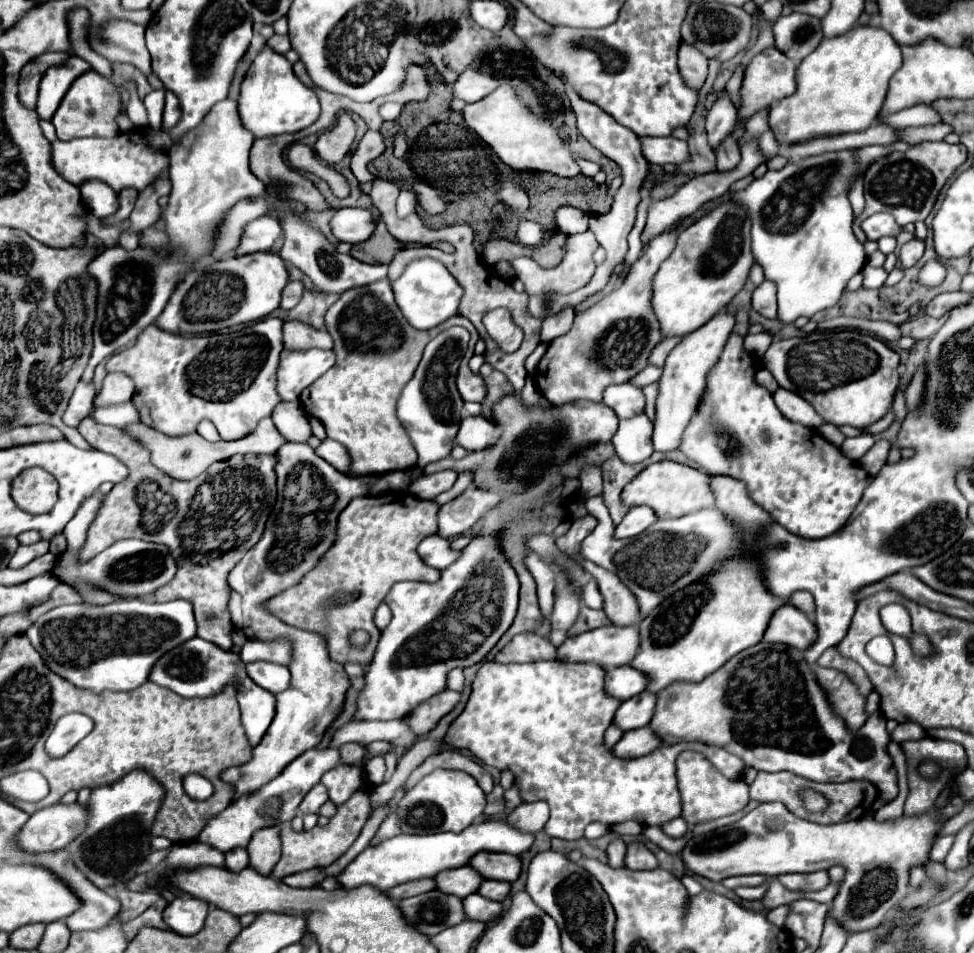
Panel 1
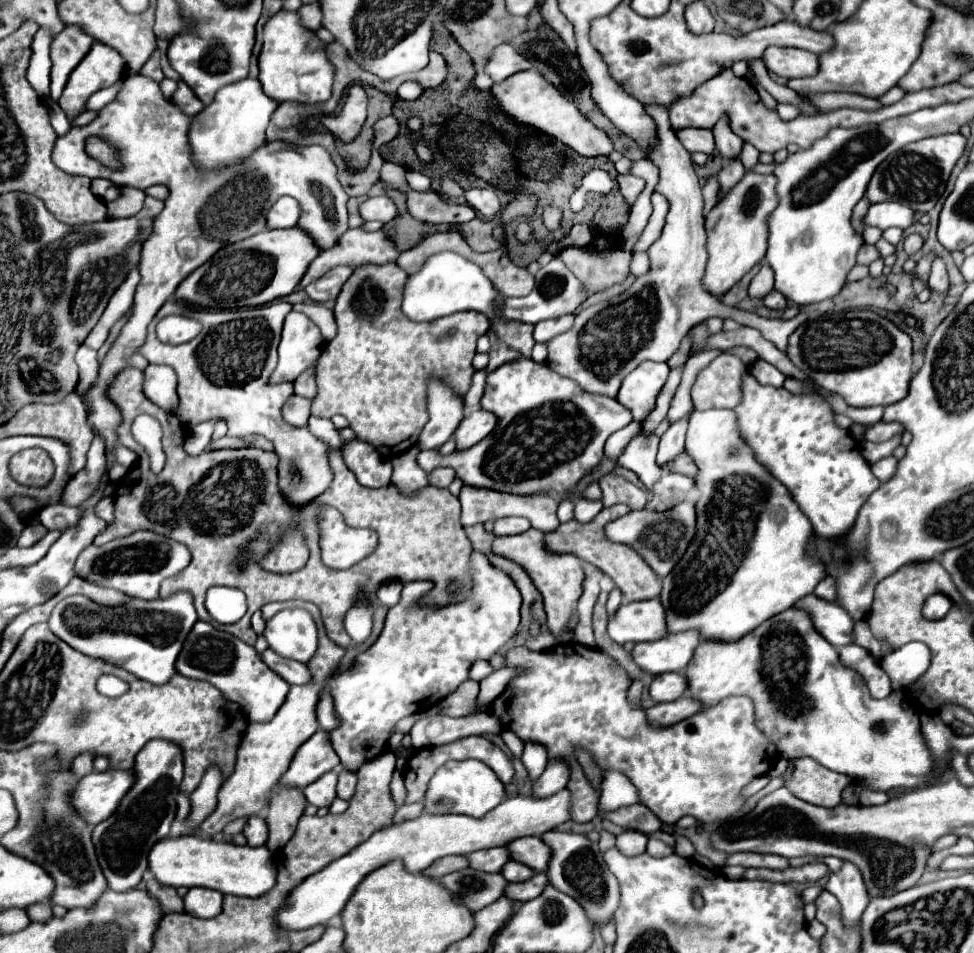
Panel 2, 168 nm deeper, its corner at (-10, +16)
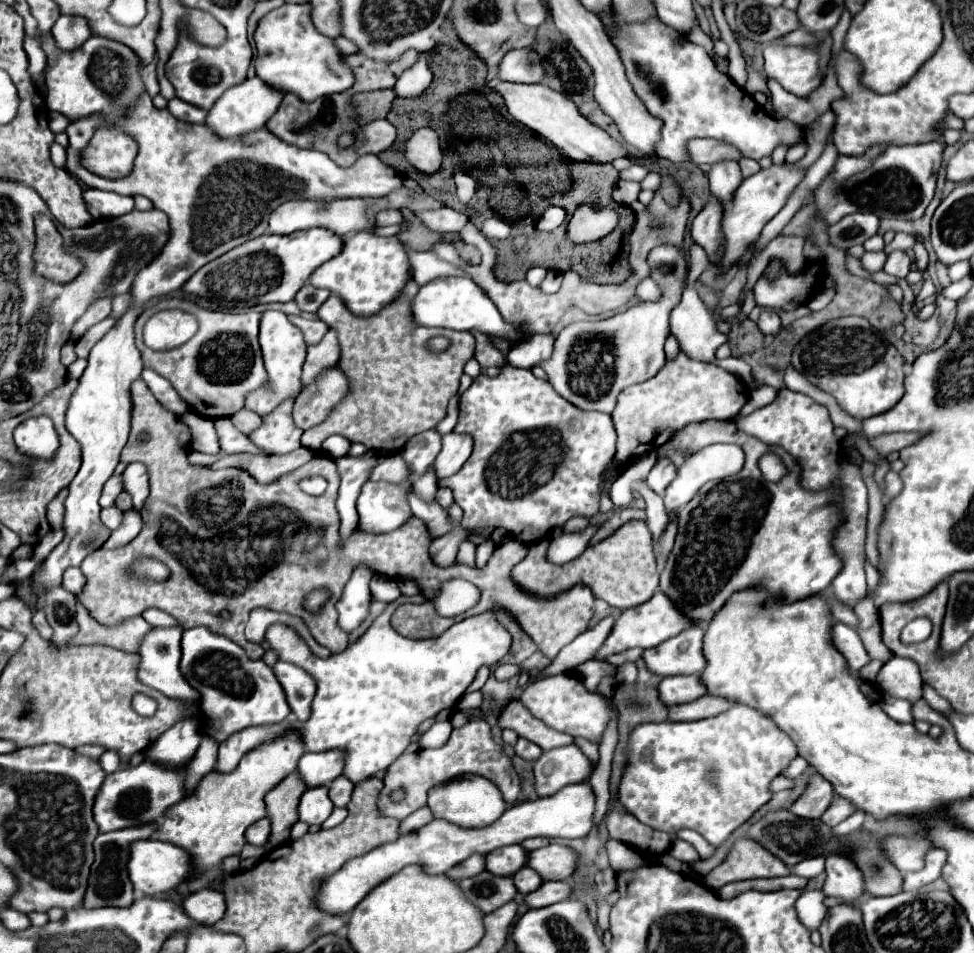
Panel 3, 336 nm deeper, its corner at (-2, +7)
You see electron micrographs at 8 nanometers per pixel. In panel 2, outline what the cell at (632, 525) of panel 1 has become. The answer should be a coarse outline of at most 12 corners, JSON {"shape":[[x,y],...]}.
{"shape":[[668,472],[656,484],[648,510],[684,502],[694,480]]}

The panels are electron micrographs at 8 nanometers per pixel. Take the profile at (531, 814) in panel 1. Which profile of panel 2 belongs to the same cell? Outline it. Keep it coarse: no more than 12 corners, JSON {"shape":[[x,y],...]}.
{"shape":[[550,760],[534,782],[534,796],[552,796],[568,784],[570,764]]}

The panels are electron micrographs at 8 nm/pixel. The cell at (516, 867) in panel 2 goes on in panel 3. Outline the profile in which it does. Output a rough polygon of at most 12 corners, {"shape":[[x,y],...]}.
{"shape":[[520,869],[512,881],[520,893],[532,893],[542,879],[532,869]]}

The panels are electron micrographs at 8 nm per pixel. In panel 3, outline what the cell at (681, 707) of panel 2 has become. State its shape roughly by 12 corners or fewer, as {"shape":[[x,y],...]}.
{"shape":[[704,695],[670,707],[668,721],[698,721],[730,709],[726,699]]}

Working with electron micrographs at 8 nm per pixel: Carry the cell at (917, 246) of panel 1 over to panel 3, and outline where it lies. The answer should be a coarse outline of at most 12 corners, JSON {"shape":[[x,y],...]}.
{"shape":[[894,251],[884,263],[884,271],[906,277],[912,259],[904,251]]}

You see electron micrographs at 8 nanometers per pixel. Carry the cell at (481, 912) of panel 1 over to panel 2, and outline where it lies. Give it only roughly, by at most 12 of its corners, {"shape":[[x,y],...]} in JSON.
{"shape":[[544,872],[532,880],[510,884],[506,896],[510,900],[532,900],[548,886]]}

